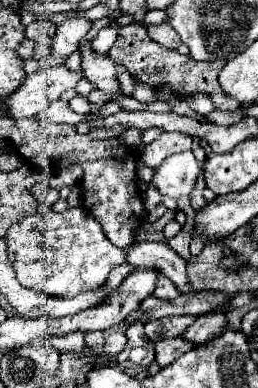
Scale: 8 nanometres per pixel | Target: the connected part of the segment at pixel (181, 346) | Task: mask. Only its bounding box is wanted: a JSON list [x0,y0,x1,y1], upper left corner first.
[155,337,195,367]

